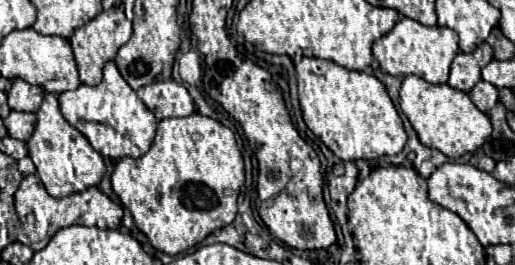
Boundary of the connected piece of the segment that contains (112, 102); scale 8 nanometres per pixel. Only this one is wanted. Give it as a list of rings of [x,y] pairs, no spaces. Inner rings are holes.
[[[109,61],[105,65],[103,81],[99,85],[79,85],[75,91],[65,91],[59,95],[59,105],[63,117],[89,139],[95,151],[99,151],[103,157],[109,157],[111,161],[117,161],[121,157],[137,159],[145,155],[153,143],[157,119],[127,85],[121,73],[117,73],[115,61]]]

